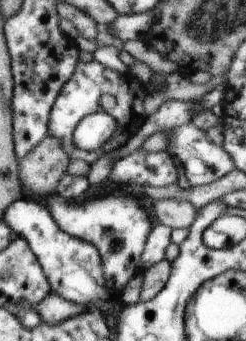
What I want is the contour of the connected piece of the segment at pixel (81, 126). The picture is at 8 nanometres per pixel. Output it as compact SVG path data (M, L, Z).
M102 110L98 114L90 114L76 124L72 132L72 144L82 152L98 154L106 142L112 142L112 134L116 128L118 124L112 112Z

